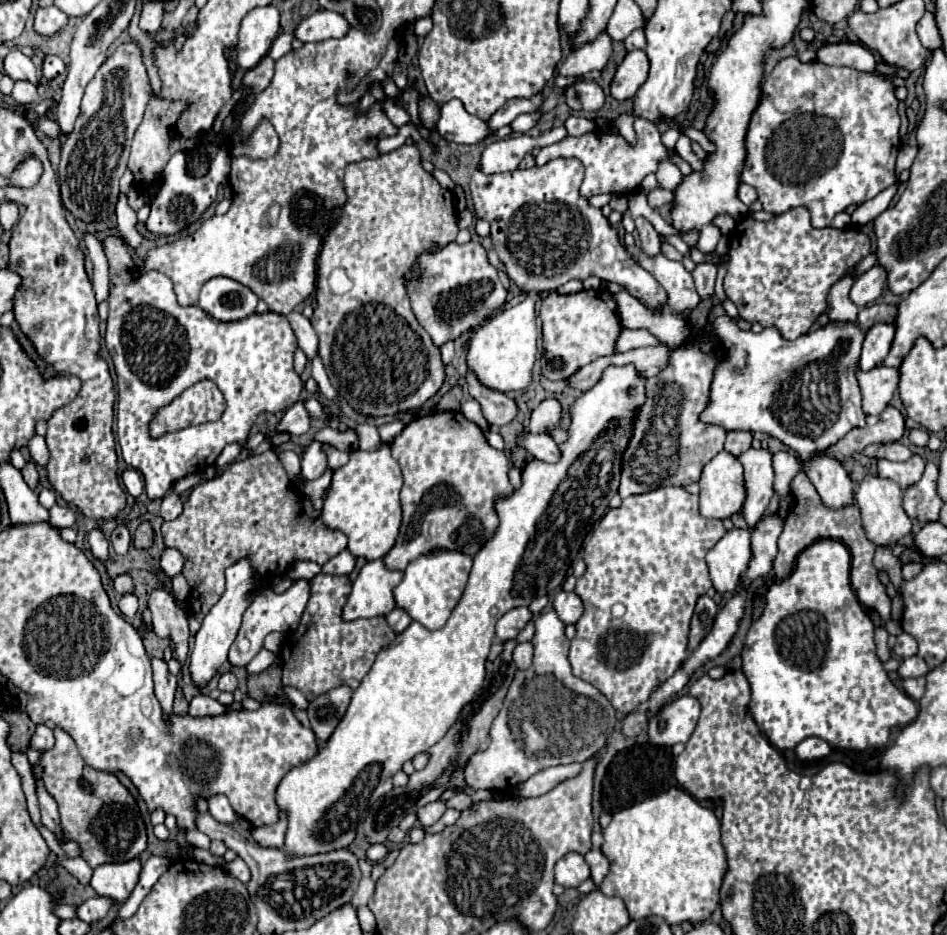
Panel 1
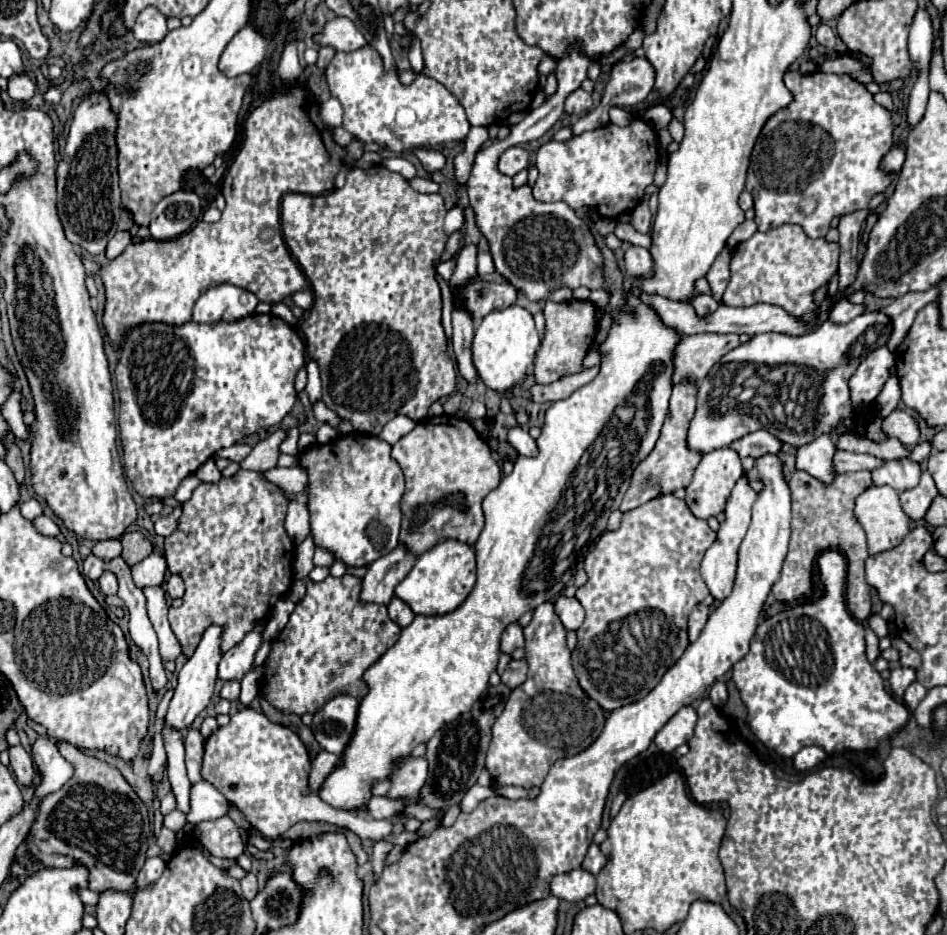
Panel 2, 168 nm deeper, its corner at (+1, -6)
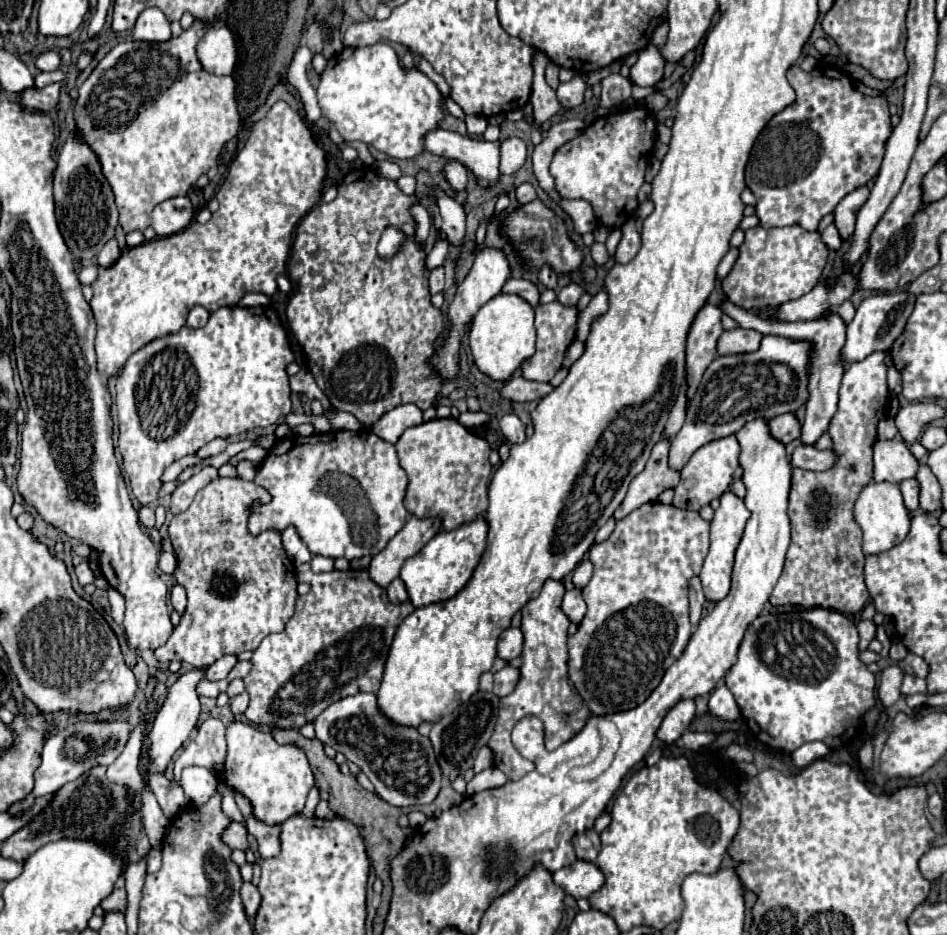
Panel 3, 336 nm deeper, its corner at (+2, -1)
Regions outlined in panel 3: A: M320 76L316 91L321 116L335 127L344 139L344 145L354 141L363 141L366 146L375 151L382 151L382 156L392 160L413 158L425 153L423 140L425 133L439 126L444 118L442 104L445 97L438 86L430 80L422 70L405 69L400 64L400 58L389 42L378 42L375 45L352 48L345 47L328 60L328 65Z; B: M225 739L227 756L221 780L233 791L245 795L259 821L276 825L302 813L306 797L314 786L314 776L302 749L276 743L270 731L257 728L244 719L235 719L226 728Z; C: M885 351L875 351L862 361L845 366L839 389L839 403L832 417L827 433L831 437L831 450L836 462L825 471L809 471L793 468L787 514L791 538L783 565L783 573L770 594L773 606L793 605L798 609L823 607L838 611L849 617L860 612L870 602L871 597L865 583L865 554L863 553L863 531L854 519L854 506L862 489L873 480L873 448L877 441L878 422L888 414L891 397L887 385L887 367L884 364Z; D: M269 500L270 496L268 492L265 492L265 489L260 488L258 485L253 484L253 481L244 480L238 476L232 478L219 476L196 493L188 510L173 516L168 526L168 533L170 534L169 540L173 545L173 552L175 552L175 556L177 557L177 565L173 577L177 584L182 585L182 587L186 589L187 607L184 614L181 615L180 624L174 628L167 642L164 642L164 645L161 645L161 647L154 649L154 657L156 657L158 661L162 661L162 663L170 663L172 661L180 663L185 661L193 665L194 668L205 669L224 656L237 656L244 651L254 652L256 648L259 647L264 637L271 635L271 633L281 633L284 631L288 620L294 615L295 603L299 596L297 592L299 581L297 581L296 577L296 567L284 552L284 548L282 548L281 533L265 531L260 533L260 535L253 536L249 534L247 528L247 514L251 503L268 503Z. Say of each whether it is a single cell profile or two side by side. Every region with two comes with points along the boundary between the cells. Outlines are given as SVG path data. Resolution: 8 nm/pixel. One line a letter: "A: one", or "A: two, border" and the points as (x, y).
A: one
B: one
C: one
D: one

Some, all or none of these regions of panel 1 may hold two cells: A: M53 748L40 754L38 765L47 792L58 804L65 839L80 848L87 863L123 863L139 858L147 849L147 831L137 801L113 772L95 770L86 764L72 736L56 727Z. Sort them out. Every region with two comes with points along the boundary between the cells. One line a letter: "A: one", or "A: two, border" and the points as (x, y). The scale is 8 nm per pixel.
A: one

